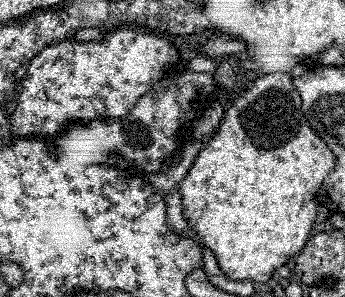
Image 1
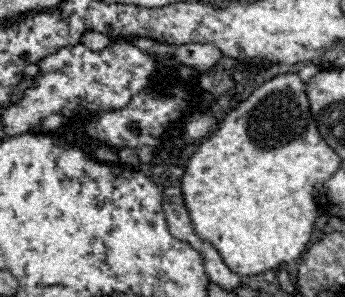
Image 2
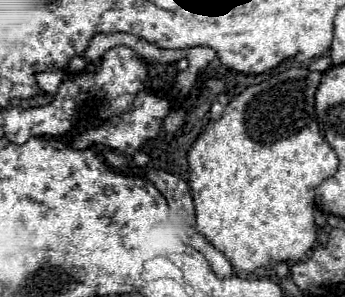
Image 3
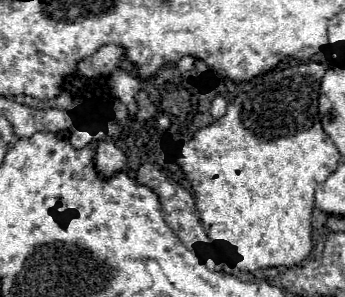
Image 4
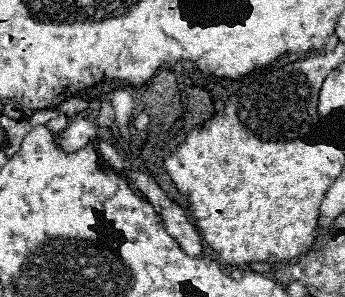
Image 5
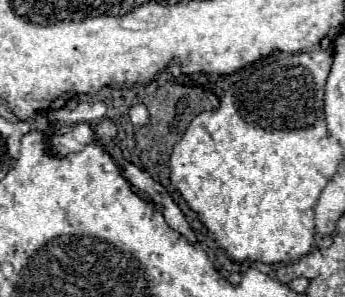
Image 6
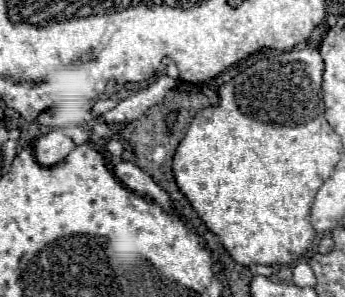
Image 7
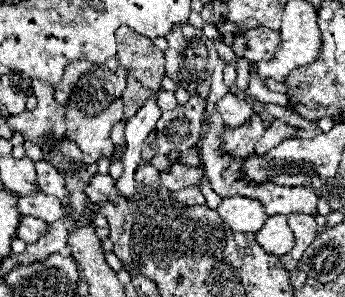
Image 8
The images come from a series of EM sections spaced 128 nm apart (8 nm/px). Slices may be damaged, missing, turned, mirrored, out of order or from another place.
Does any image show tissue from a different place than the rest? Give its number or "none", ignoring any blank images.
8

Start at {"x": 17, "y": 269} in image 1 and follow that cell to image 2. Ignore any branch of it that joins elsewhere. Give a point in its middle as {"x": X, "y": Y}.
{"x": 3, "y": 283}

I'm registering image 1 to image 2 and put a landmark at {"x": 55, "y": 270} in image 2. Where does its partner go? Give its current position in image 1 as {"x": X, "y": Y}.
{"x": 55, "y": 266}

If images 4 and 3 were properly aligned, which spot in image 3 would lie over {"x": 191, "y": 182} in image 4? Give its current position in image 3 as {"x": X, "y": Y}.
{"x": 191, "y": 187}

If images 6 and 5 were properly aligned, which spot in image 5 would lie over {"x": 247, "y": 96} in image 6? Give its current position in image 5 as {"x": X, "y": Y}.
{"x": 247, "y": 100}

